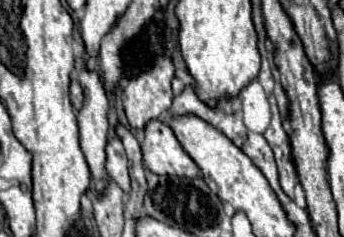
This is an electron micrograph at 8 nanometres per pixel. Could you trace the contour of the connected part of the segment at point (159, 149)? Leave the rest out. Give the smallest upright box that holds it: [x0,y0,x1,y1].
[142,120,200,178]

